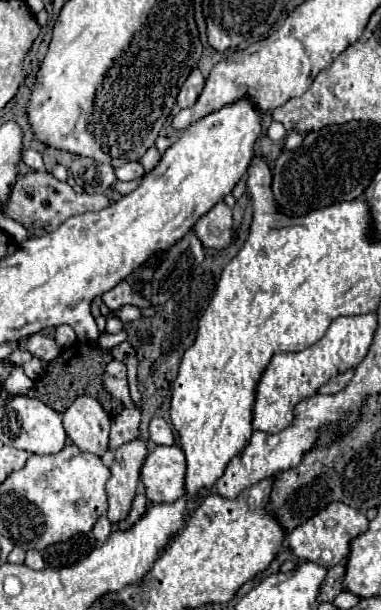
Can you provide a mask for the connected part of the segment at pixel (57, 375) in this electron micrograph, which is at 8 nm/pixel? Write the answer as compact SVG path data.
M77 344L77 346L65 348L57 360L49 362L45 374L35 382L33 390L27 396L33 396L33 398L43 400L45 404L49 404L57 412L65 412L77 396L89 392L95 400L99 400L103 404L103 408L105 408L105 412L109 416L117 416L123 410L123 404L121 404L121 400L113 398L103 388L103 362L101 360L103 360L103 352L101 350L95 350L89 344Z

